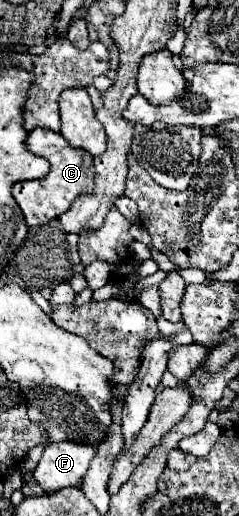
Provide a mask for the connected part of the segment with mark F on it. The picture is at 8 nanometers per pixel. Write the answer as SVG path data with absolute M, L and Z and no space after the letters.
M51 442L51 446L45 446L33 478L47 494L67 486L77 486L87 474L93 456L93 446L81 446L75 442Z

